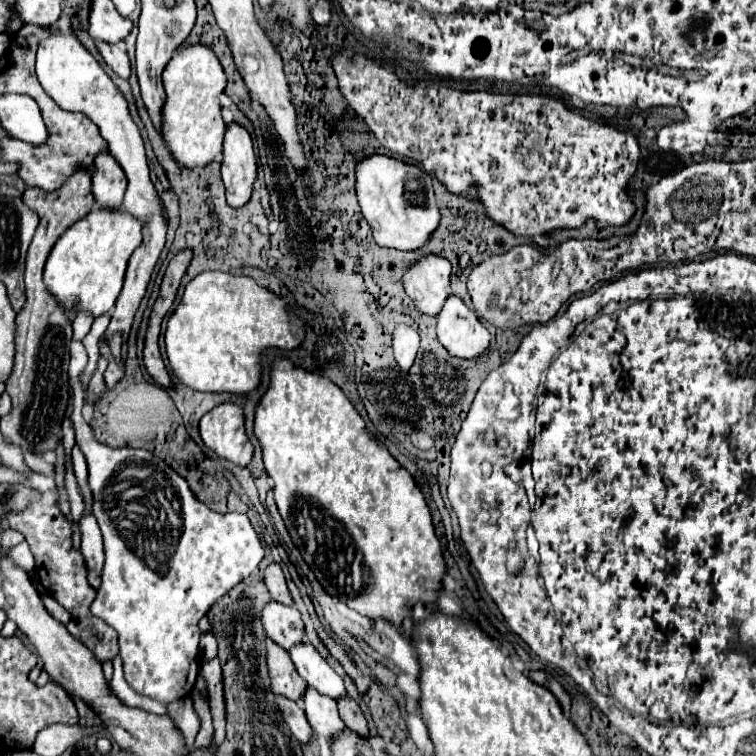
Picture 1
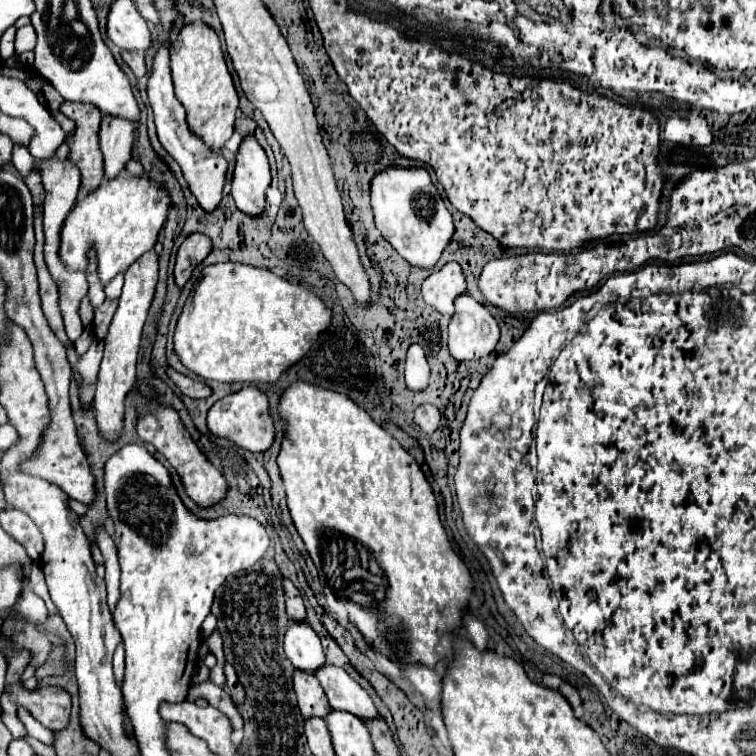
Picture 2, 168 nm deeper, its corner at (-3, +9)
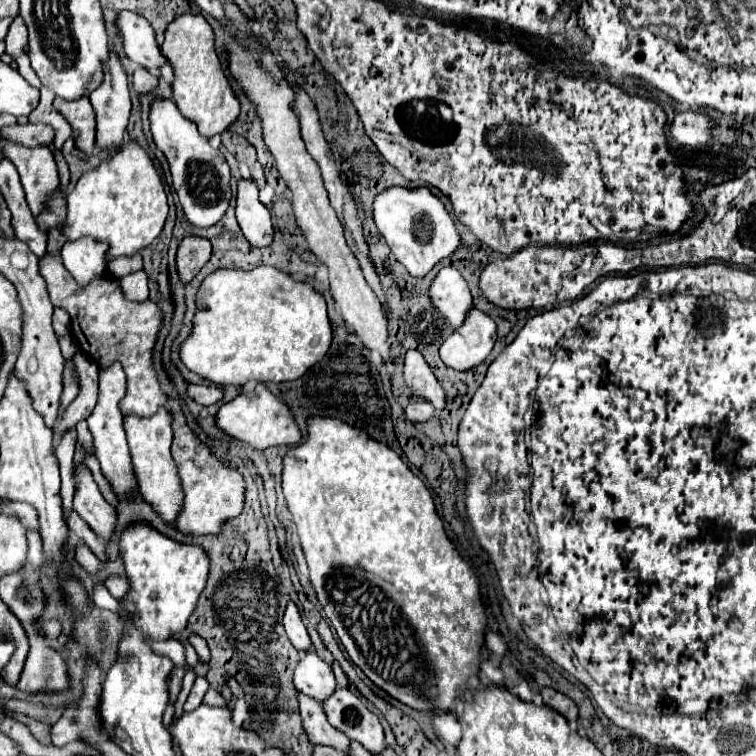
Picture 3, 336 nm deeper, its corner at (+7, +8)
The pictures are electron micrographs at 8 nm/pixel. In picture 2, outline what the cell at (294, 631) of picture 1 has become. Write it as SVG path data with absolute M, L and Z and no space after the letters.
M288 620L286 636L284 636L284 652L286 658L294 664L294 668L314 672L322 664L326 664L320 638L308 624L308 620Z

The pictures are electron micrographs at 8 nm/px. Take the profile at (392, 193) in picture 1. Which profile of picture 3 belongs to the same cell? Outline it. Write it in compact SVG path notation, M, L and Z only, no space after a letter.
M392 187L380 193L374 201L374 221L394 257L408 269L412 277L426 277L436 263L450 257L460 247L460 235L450 213L446 211L444 203L438 201L438 197L426 187Z

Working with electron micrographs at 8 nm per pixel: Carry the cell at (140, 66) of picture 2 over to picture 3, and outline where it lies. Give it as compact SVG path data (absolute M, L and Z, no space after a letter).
M138 67L134 71L134 89L138 93L152 93L158 87L158 77L152 75L148 69Z

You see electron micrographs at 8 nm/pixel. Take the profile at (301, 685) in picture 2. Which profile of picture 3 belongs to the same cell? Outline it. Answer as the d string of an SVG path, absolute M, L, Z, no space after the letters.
M298 693L298 701L300 701L300 715L304 721L304 729L306 729L308 737L314 741L314 745L328 745L328 747L340 749L340 753L348 755L350 739L328 723L324 707L316 699L310 699L302 693Z

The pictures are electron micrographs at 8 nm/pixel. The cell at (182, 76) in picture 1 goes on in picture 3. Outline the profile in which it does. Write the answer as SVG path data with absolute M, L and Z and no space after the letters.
M180 15L176 17L168 29L166 39L162 43L162 53L170 61L176 81L174 101L180 113L198 125L198 131L204 137L214 137L226 131L240 115L240 103L228 83L228 77L222 71L218 53L214 49L214 31L202 15Z

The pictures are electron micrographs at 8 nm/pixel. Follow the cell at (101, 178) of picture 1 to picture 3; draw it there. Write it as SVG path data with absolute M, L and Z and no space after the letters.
M110 51L104 63L104 85L90 95L96 111L96 143L104 149L114 149L122 143L130 117L130 95L126 71L114 51Z

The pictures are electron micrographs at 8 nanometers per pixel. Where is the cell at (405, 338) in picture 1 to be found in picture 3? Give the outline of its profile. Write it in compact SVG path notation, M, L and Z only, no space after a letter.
M410 349L406 353L404 379L406 379L406 383L408 383L408 387L412 389L414 395L424 397L426 401L430 401L436 411L444 409L444 405L446 405L446 391L442 389L442 385L434 377L432 369L428 367L428 363L424 361L420 351Z

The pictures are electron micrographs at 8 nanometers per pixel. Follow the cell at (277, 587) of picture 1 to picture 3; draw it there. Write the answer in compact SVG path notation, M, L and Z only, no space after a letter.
M290 601L288 607L286 607L286 613L284 613L284 627L286 627L286 633L288 633L288 639L292 641L292 645L298 649L298 651L310 651L312 649L312 641L308 637L308 631L300 619L300 613L298 613L298 607Z

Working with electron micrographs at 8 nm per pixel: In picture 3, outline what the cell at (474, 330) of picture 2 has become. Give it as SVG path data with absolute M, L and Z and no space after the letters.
M470 309L464 325L442 343L440 357L448 367L468 371L486 361L494 343L496 323L486 313Z

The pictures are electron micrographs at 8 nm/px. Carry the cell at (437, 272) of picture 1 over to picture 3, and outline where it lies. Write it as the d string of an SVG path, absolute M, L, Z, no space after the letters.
M444 267L440 269L438 277L434 279L430 287L430 299L434 307L458 329L460 323L464 323L464 317L468 315L468 309L472 309L472 295L468 289L468 283L460 275L456 267Z

